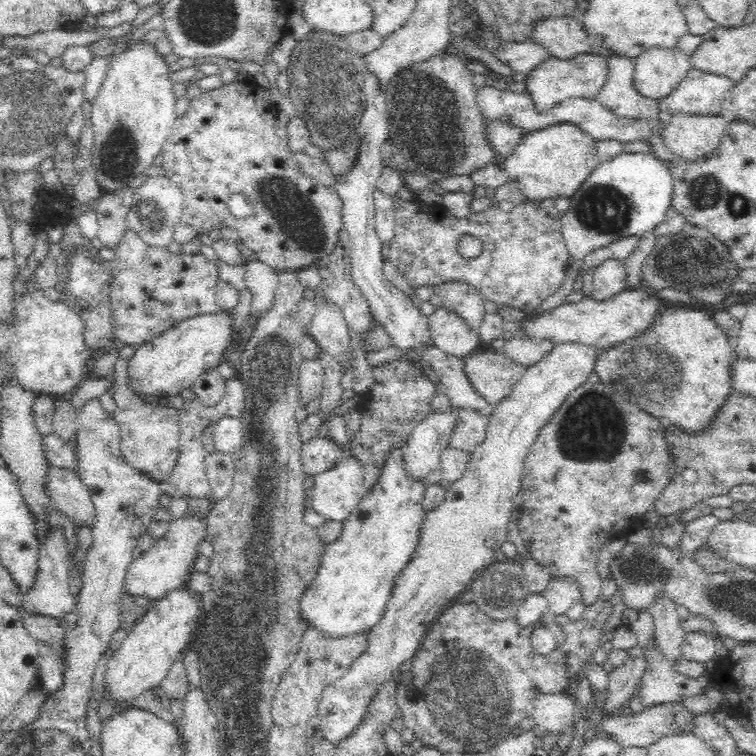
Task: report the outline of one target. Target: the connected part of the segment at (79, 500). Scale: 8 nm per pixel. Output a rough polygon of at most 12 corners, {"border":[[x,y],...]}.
{"border":[[50,467],[51,506],[72,524],[93,525],[88,487],[73,470]]}

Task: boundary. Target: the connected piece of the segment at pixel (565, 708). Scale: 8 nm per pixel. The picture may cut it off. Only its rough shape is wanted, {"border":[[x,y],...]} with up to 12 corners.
{"border":[[564,692],[539,697],[535,724],[554,735],[576,712]]}

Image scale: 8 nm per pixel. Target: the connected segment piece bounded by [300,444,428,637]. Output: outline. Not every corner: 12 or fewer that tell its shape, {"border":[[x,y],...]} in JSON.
{"border":[[405,444],[302,596],[308,626],[368,633],[419,543],[428,479]]}

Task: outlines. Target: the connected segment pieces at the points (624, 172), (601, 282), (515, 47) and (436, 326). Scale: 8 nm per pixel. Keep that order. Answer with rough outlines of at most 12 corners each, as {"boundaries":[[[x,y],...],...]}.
{"boundaries":[[[654,155],[602,162],[570,198],[560,289],[529,315],[567,302],[583,258],[649,234],[671,207],[673,178]],[[609,256],[594,268],[591,298],[622,292],[623,261]],[[530,38],[503,42],[495,56],[527,76],[551,52]],[[447,308],[428,317],[432,343],[459,359],[479,346],[479,333]]]}

